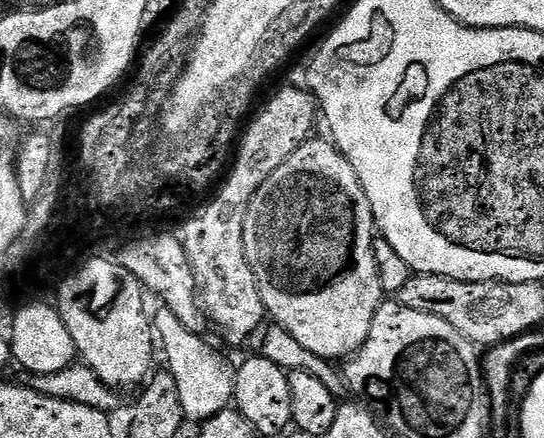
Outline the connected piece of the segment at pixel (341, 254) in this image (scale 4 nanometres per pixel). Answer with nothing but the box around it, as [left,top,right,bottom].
[245,141,385,360]

